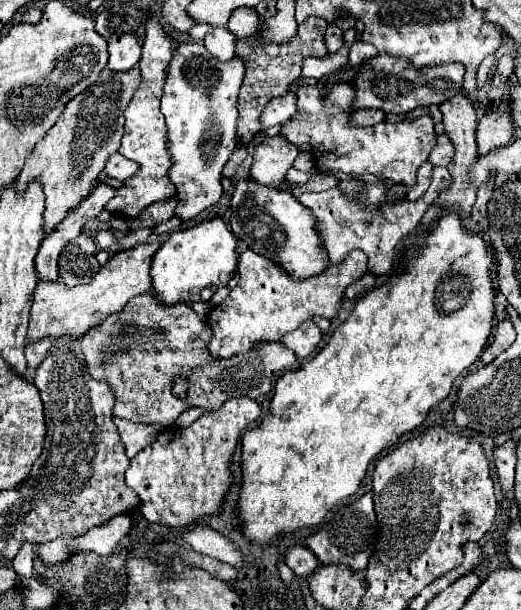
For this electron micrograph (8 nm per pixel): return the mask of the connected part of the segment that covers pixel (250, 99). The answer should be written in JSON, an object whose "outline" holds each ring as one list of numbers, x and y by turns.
{"outline":[[307,17,295,35,295,39,287,45,273,45,273,43,263,43,259,37,251,39,241,39,237,41,237,55,243,57,245,61,245,79,239,91,239,101,237,101,237,139,241,145,251,145,257,137,263,135,263,123,261,123,261,113,265,105,279,95,285,95,289,87,301,77,301,63,305,57,325,57,325,41,323,33,327,29,327,21,321,17]]}

